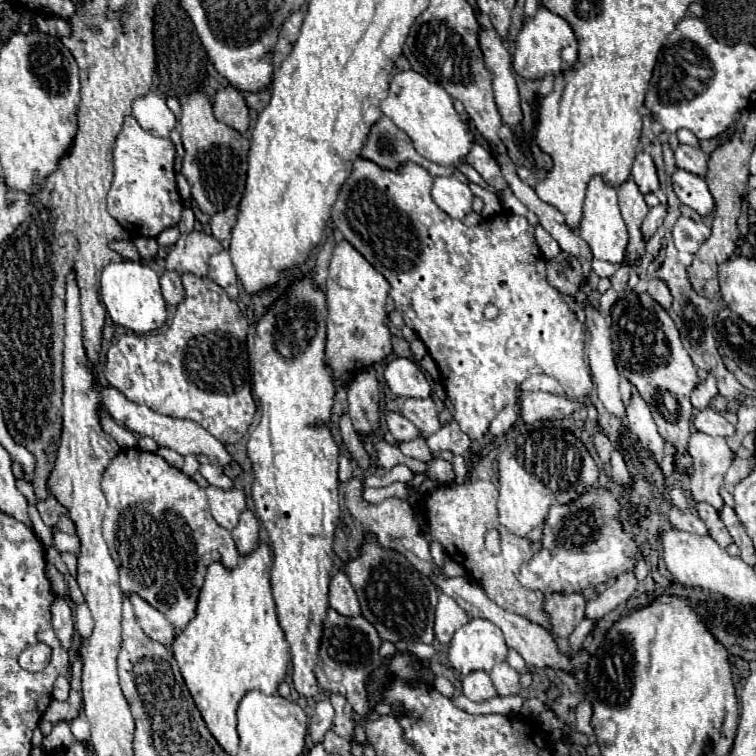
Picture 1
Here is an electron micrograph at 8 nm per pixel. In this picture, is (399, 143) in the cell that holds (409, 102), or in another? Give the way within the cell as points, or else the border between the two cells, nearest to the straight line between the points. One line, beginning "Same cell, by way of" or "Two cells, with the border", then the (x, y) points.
Two cells, with the border (383, 116), (389, 117), (398, 129), (406, 133), (412, 140), (414, 149), (424, 157)

